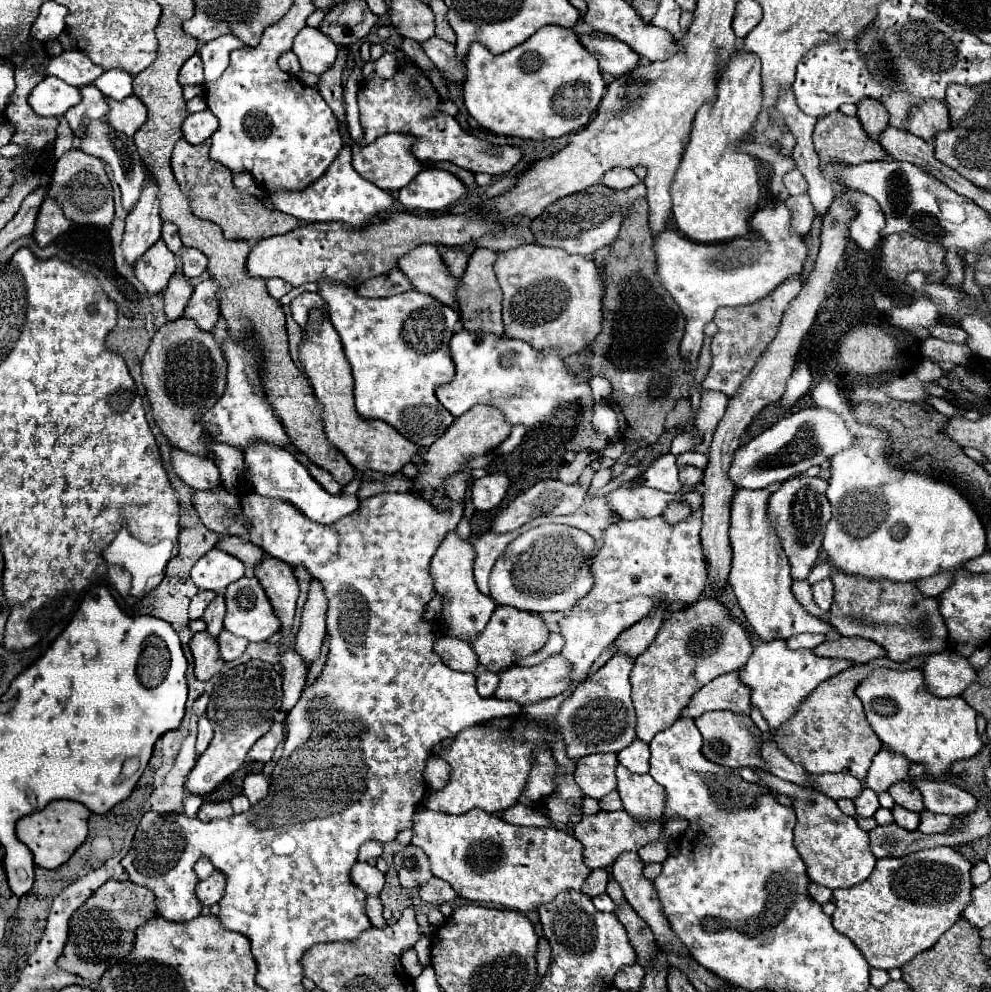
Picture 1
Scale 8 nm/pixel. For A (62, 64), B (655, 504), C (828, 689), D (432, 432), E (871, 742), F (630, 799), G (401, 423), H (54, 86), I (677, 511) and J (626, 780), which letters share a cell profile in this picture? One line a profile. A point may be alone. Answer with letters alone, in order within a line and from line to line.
A
B
C E
D G
F J
H
I

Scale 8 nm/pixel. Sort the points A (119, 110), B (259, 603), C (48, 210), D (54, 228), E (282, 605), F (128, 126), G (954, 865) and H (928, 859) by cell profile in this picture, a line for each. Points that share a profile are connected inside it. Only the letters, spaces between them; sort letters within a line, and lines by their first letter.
A F
B
C D
E
G H

